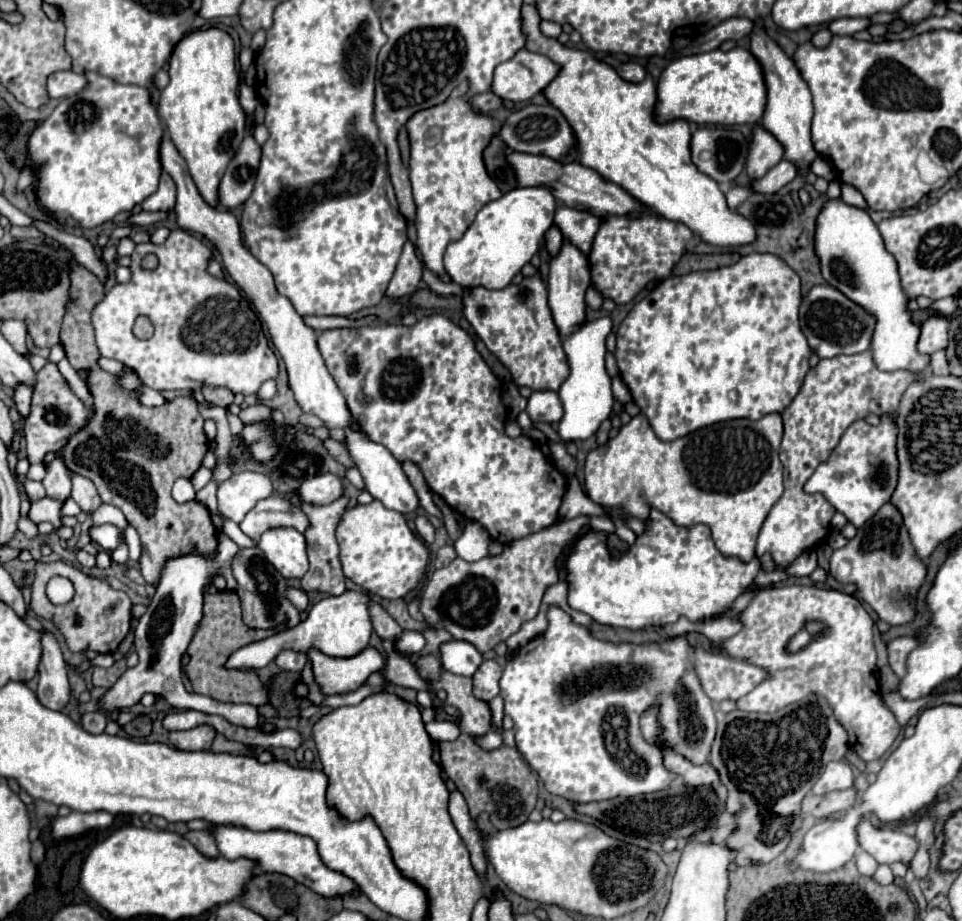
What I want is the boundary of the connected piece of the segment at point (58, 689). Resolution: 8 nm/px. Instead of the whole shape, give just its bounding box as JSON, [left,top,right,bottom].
[37,632,71,710]

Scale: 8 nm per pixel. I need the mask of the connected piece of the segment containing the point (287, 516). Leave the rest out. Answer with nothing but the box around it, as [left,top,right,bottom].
[239,496,309,542]

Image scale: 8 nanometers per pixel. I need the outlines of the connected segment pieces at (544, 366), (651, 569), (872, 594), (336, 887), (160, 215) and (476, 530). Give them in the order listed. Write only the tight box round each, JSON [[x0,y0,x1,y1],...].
[[463,274,569,390],[565,510,761,630],[829,502,927,626],[211,826,357,896],[127,210,167,226],[453,520,491,562]]

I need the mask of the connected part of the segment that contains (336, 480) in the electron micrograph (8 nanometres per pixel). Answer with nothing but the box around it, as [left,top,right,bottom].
[299,474,343,504]

